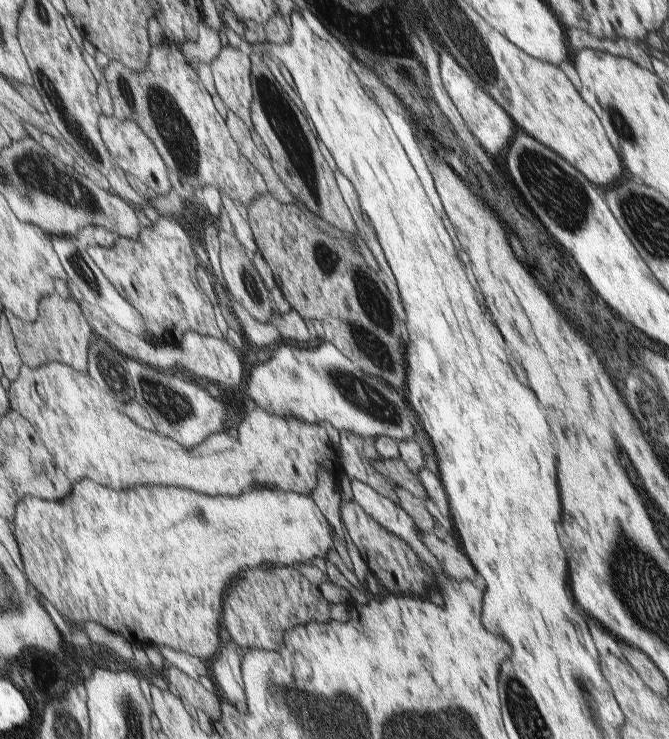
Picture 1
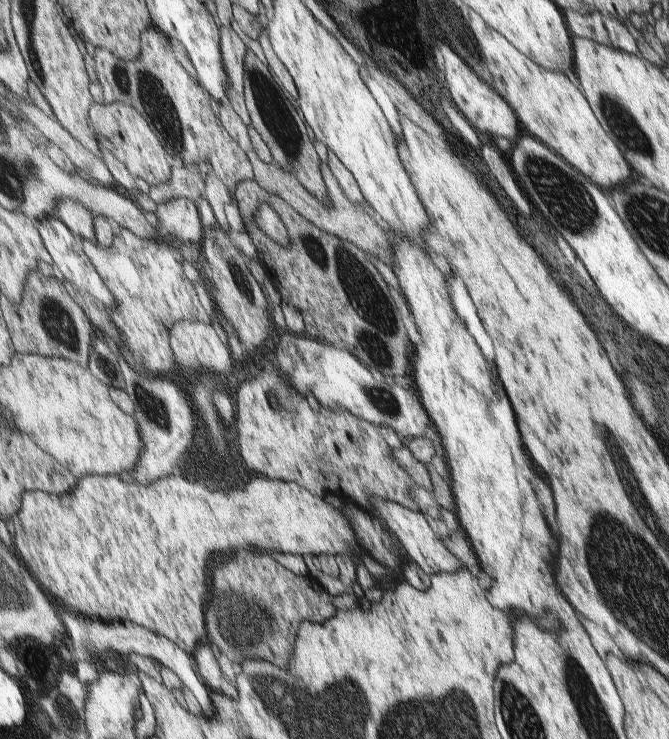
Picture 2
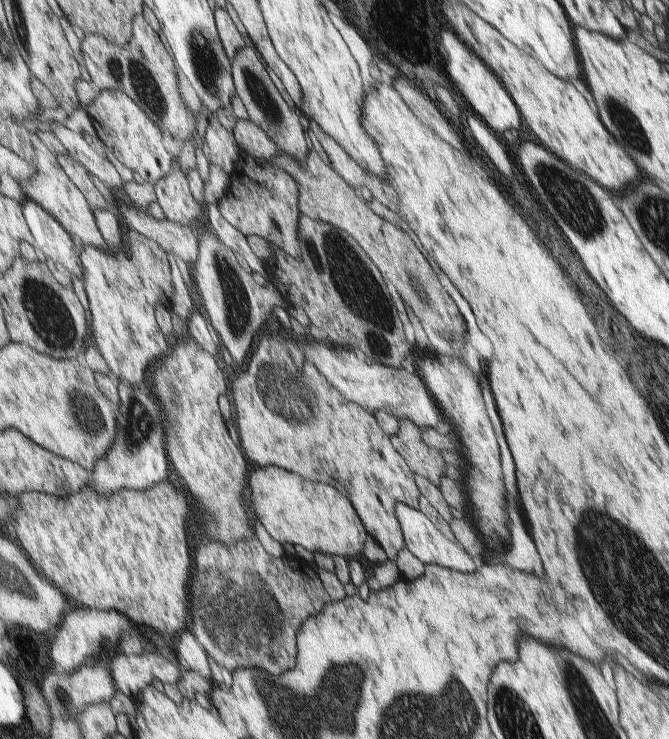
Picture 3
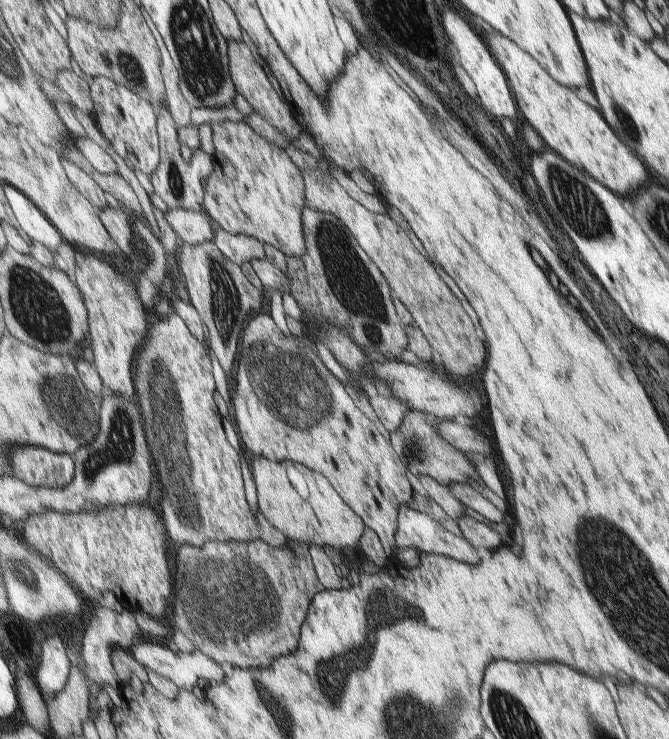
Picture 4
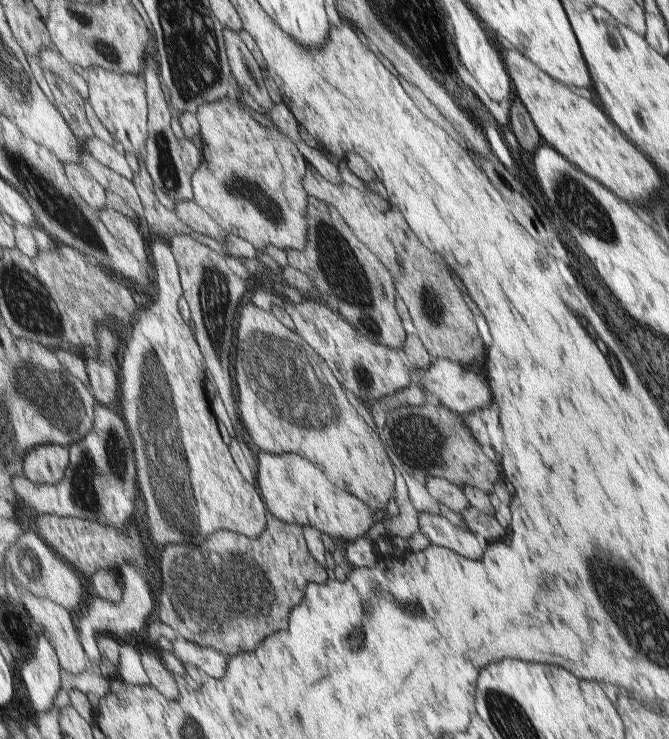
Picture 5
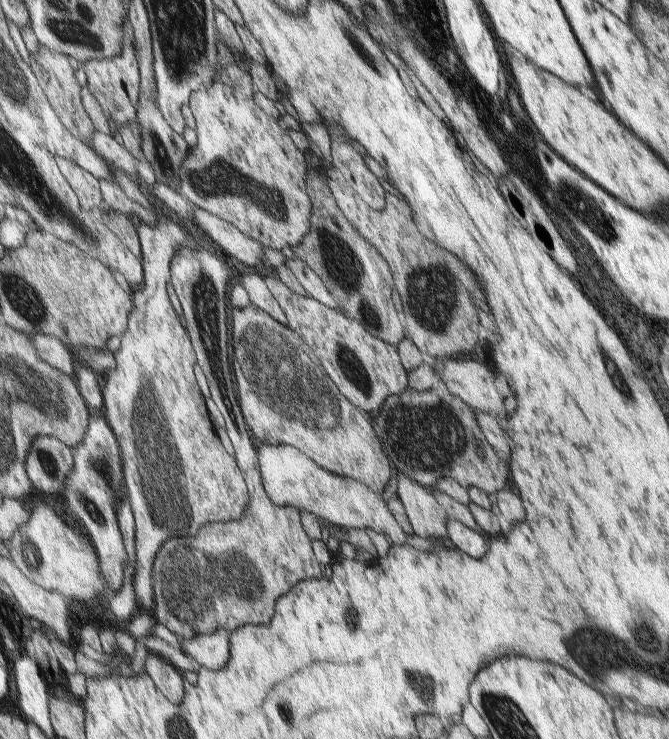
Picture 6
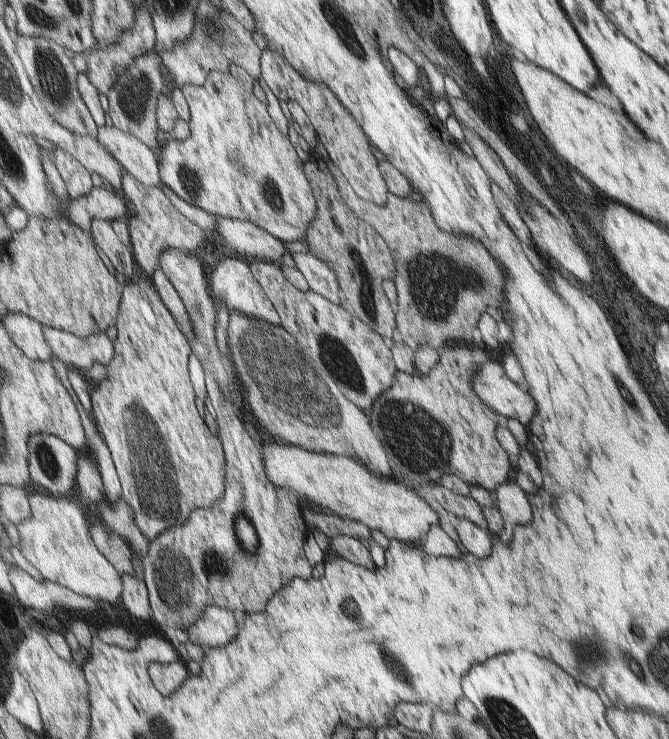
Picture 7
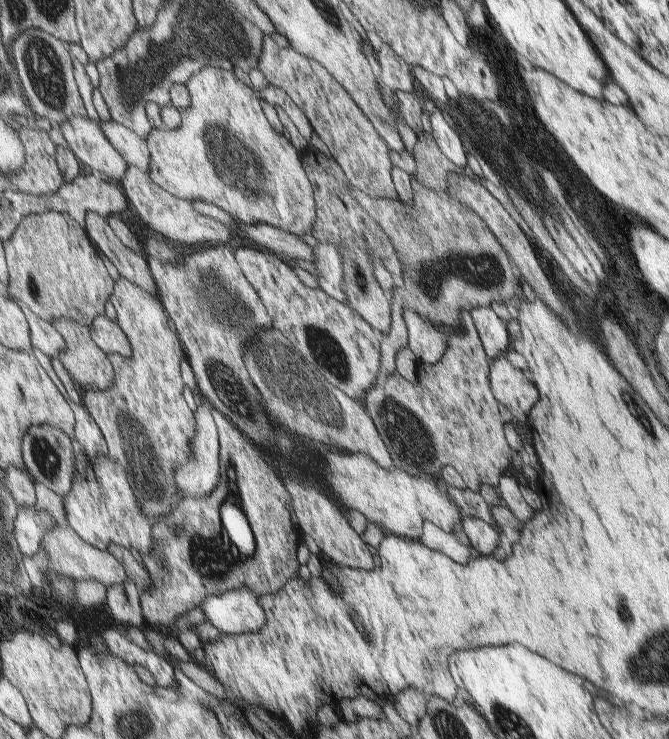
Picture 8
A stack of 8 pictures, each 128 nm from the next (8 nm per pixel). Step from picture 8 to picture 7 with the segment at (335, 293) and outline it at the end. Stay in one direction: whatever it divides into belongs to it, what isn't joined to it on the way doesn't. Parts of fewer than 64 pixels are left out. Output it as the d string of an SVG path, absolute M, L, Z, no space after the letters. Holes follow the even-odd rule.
M309 253L293 254L292 257L297 269L302 273L313 292L324 296L333 304L343 304L345 293L340 289L338 278L334 270L330 268L330 264Z

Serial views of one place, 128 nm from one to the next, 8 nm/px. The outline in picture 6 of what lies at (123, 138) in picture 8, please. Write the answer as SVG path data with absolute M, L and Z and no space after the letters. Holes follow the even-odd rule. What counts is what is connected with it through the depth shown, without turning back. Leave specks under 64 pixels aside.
M96 132L92 146L108 160L111 166L117 166L133 178L140 178L142 182L148 182L153 188L160 182L152 162L147 157L144 160L136 158L132 147L128 147L126 142L120 144L114 135Z

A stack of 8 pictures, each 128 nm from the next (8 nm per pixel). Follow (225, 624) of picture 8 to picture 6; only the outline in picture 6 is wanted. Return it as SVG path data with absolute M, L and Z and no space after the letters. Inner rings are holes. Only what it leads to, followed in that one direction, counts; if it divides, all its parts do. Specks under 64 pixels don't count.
M217 629L214 635L198 635L193 639L181 639L183 650L193 657L201 666L206 666L213 671L226 668L230 660L231 634L228 629Z

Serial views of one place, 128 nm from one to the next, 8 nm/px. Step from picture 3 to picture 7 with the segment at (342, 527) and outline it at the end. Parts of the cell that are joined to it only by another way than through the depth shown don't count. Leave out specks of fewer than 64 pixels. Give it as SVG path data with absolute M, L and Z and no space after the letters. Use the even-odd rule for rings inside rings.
M268 442L260 448L265 458L266 476L270 478L270 482L278 488L294 490L304 503L312 504L316 509L330 510L341 518L362 522L362 524L368 526L370 531L378 530L388 539L395 539L412 545L420 544L430 526L440 527L436 511L420 497L420 493L410 487L408 482L377 476L368 470L364 464L352 460L352 458L342 458L341 455L330 454L330 452L312 454L312 452L306 452L302 448L286 446L284 443L276 444L276 442Z

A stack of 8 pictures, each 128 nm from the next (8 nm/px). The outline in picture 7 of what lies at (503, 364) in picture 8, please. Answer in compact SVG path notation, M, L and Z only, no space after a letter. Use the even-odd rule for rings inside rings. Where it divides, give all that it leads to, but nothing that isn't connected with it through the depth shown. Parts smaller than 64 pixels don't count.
M490 356L474 374L474 392L494 410L496 414L528 424L534 416L534 400L530 394L518 388L518 384L506 376L502 363Z

